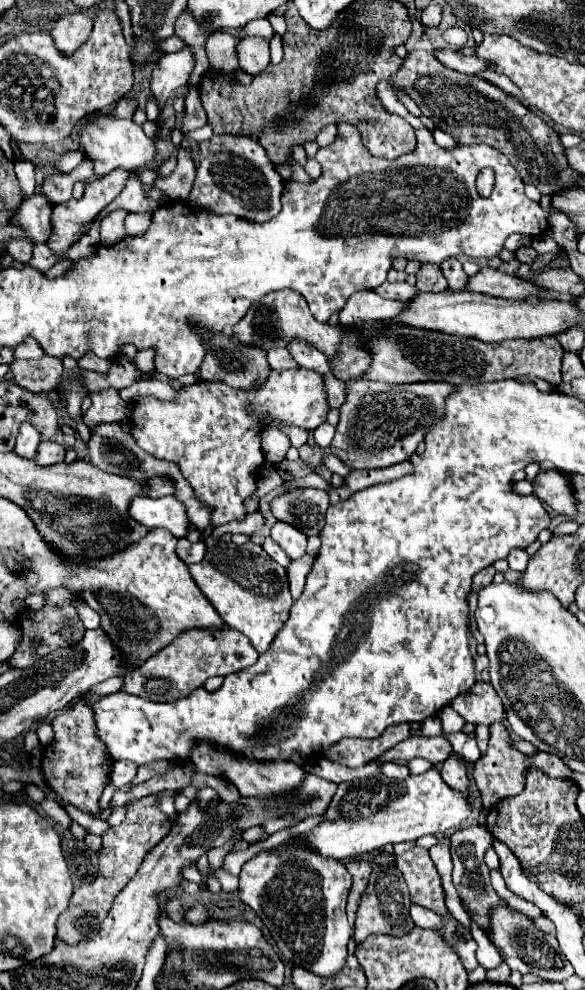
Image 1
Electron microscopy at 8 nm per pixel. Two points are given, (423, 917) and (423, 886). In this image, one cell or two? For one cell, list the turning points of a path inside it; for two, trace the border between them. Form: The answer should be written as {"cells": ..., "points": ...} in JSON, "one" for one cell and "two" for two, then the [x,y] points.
{"cells":"two","points":[[411,903],[416,903],[420,906],[429,908],[430,910],[433,910],[437,915],[445,917]]}

